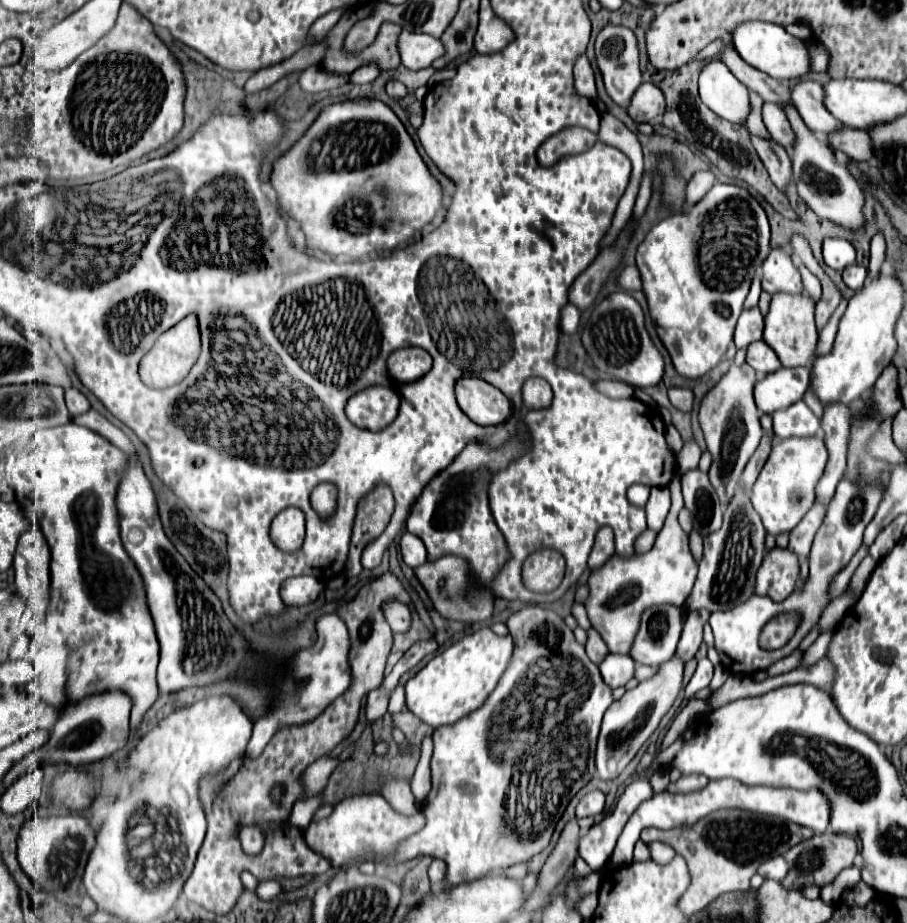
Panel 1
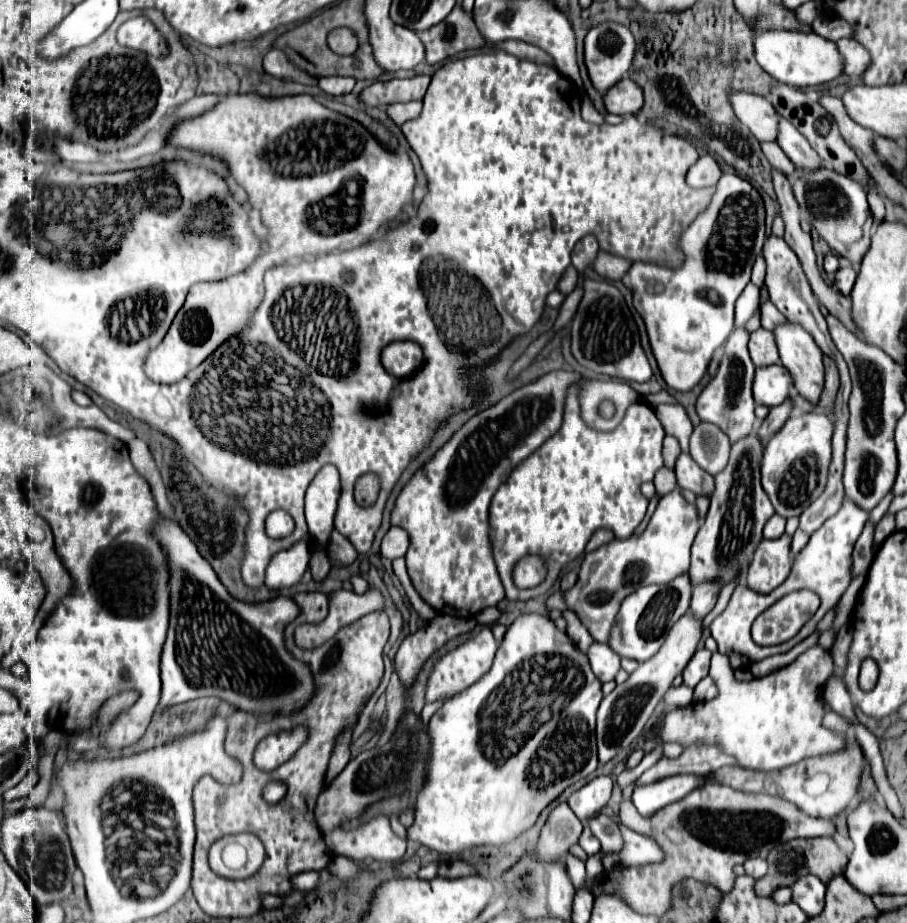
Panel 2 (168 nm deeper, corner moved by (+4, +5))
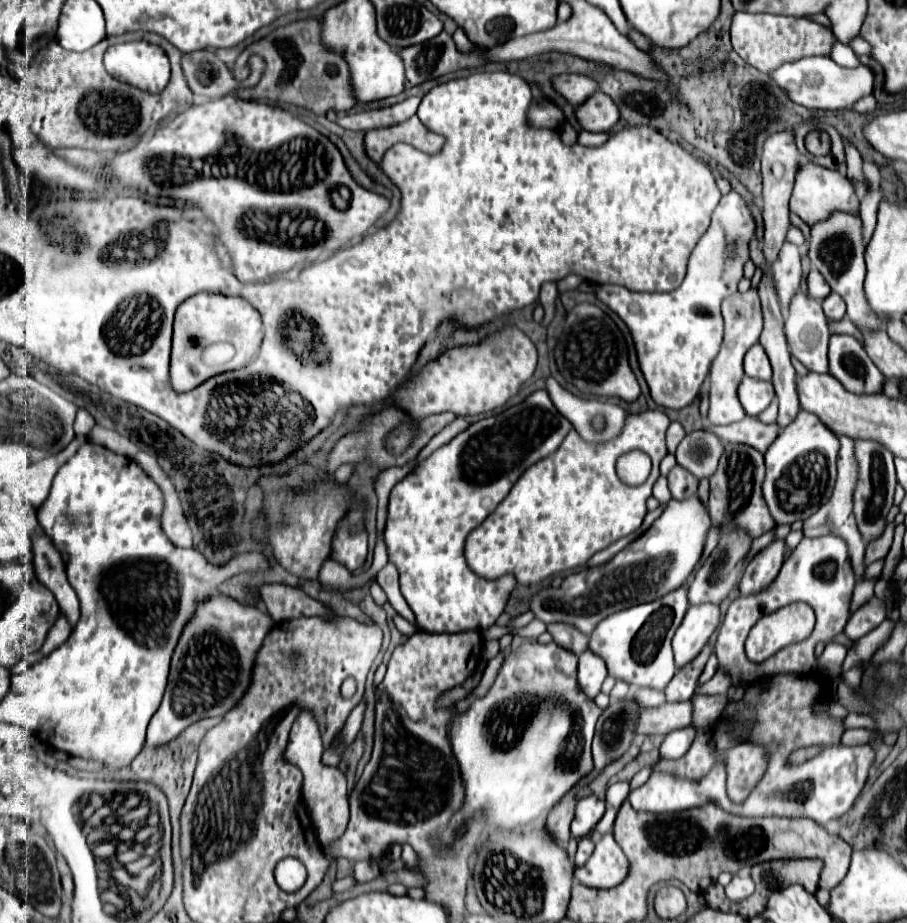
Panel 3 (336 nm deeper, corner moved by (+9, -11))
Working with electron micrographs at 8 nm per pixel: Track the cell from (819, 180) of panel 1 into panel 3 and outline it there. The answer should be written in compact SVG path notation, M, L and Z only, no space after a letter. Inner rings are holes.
M835 212L829 220L823 220L811 228L811 248L809 248L809 260L811 264L823 274L827 284L833 292L837 292L845 304L847 304L847 316L851 322L863 330L881 330L889 320L879 320L879 316L871 316L871 308L867 308L867 298L863 292L863 280L865 280L865 260L863 260L863 236L861 236L861 218Z

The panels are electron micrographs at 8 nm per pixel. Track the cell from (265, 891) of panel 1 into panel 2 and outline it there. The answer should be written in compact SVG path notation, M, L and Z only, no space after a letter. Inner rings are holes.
M314 871L300 873L292 878L293 890L314 890L319 881L319 873Z

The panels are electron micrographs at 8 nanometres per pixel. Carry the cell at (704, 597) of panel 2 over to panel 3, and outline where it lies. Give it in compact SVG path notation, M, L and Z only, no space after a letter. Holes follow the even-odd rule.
M721 532L717 548L699 566L693 582L689 584L689 604L703 604L703 602L721 604L727 598L727 594L737 586L739 576L749 562L747 556L751 550L751 542L753 540L747 540L747 536L743 536L743 532L739 532L739 534L737 532Z

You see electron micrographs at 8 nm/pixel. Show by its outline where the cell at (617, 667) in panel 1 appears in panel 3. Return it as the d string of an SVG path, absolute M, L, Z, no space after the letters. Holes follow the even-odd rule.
M591 650L583 652L583 656L579 656L579 686L581 686L581 690L589 698L595 698L599 694L605 678L607 678L605 662L599 656L595 656Z

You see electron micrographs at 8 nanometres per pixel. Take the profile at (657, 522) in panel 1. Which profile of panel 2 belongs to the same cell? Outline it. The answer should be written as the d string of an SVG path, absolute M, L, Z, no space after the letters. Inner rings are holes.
M660 468L654 476L654 486L656 486L656 496L662 498L664 494L668 494L674 486L676 486L676 478L674 472L668 468Z

